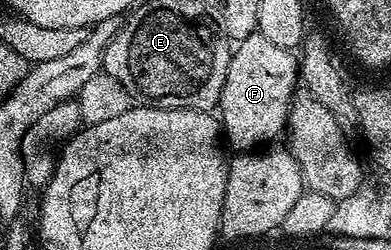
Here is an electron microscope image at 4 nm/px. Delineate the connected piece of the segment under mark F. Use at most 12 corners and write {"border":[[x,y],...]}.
{"border":[[253,33],[229,55],[219,126],[234,151],[282,137],[294,51]]}

